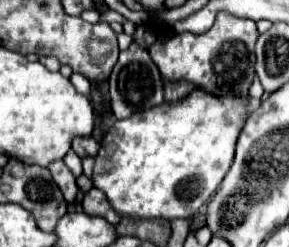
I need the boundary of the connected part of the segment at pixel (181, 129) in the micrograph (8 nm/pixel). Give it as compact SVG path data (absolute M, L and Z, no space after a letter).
M202 90L176 104L162 104L146 112L136 112L126 120L116 120L102 140L102 152L96 156L92 184L102 190L120 216L132 220L176 220L194 216L204 206L224 180L234 160L234 146L244 124L248 100L214 98Z

